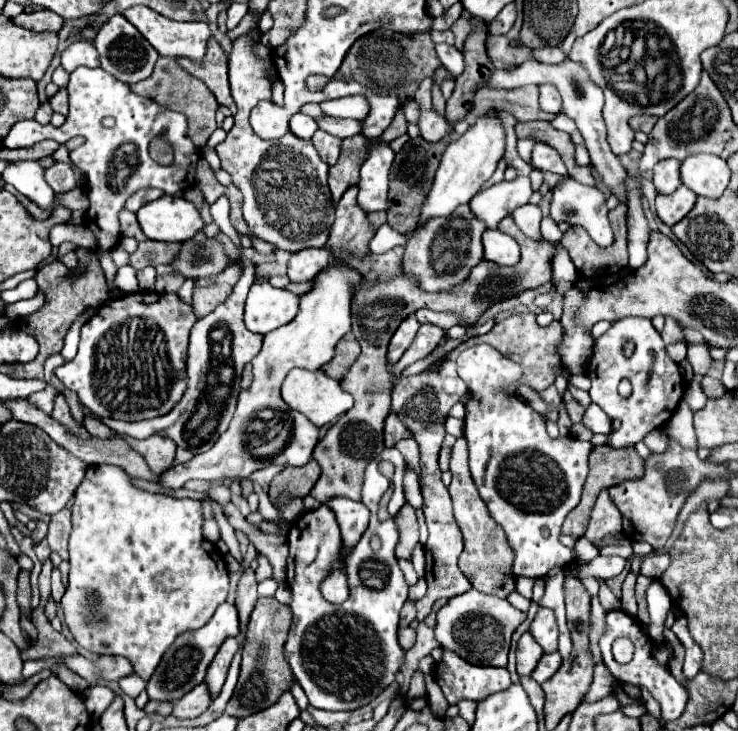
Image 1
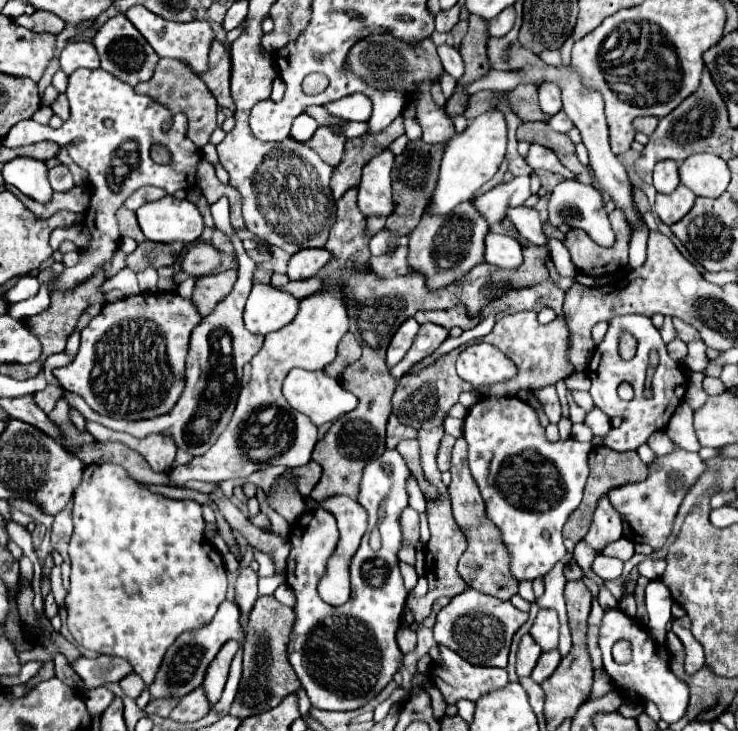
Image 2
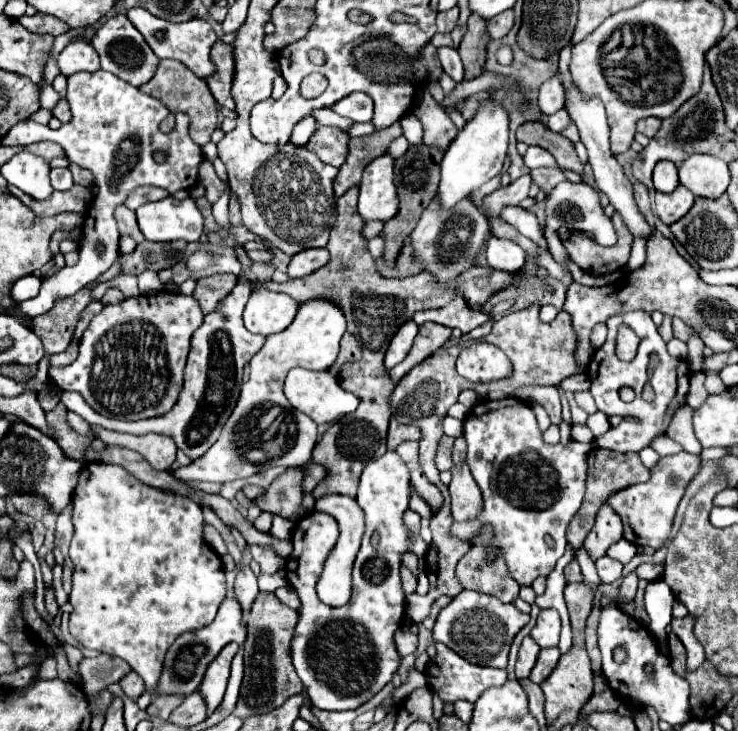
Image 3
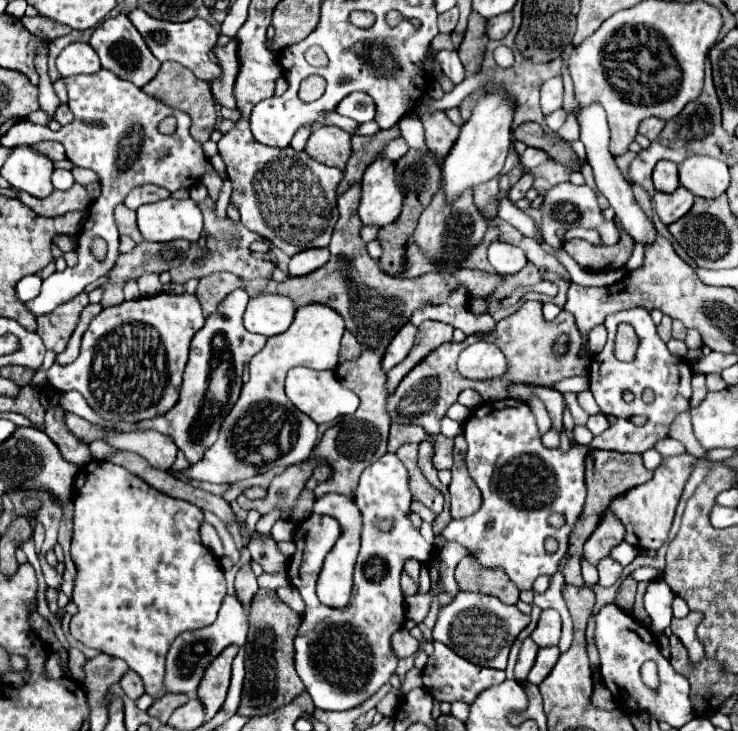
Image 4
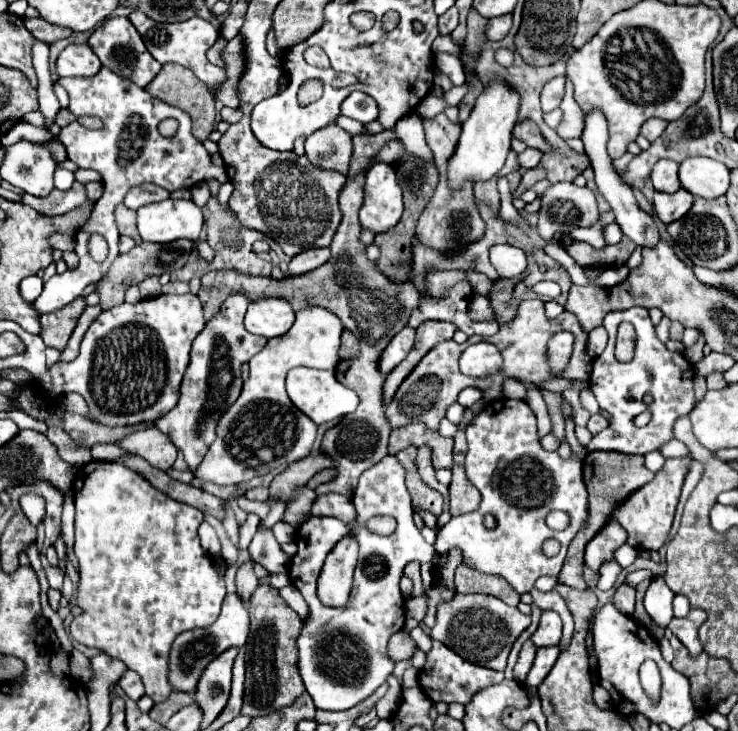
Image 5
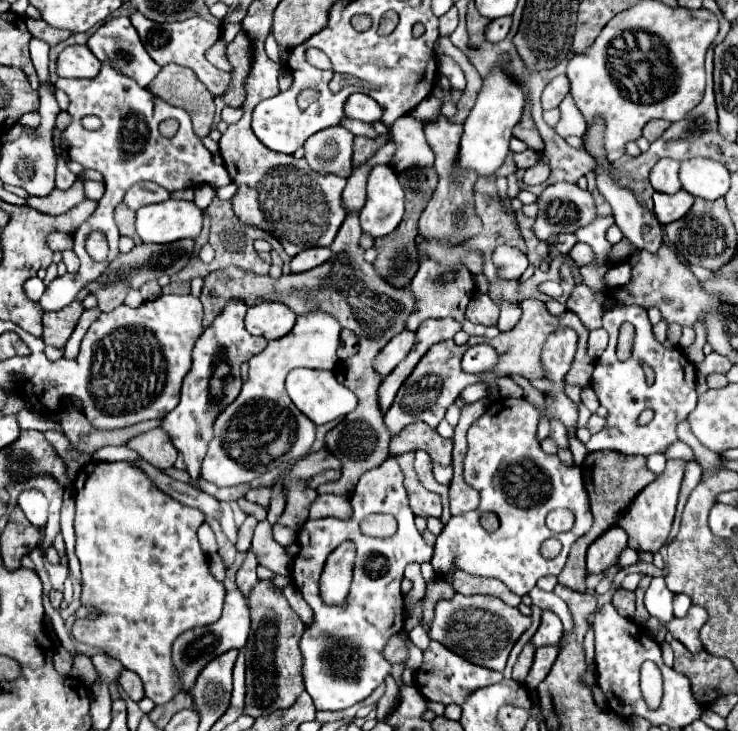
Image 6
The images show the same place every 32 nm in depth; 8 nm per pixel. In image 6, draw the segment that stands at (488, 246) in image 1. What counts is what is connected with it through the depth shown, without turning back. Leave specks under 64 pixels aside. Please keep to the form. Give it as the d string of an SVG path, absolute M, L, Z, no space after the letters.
M498 246L492 252L492 262L502 280L518 280L528 268L526 254L512 246Z

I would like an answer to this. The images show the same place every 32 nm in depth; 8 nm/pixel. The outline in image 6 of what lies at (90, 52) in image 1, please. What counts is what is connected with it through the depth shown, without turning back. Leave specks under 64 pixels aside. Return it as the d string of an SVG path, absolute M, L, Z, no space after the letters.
M66 46L58 56L58 76L62 78L92 78L100 72L100 60L88 46Z

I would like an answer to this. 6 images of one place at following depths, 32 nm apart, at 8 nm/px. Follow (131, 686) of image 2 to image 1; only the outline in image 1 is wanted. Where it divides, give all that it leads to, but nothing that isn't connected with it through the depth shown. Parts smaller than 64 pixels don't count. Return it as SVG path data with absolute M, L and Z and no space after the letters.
M130 674L126 678L120 680L120 688L124 690L124 694L128 694L130 698L136 698L144 688L146 688L146 682L140 680L138 674Z

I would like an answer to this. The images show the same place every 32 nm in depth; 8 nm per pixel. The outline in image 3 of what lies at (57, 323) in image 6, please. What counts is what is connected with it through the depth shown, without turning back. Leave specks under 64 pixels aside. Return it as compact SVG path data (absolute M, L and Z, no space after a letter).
M98 280L88 284L88 286L84 286L82 290L78 290L76 294L72 294L68 298L56 300L52 310L32 318L32 326L30 328L42 340L46 354L64 352L68 348L82 310L90 302L94 302L92 292L94 292L96 286L98 286Z

